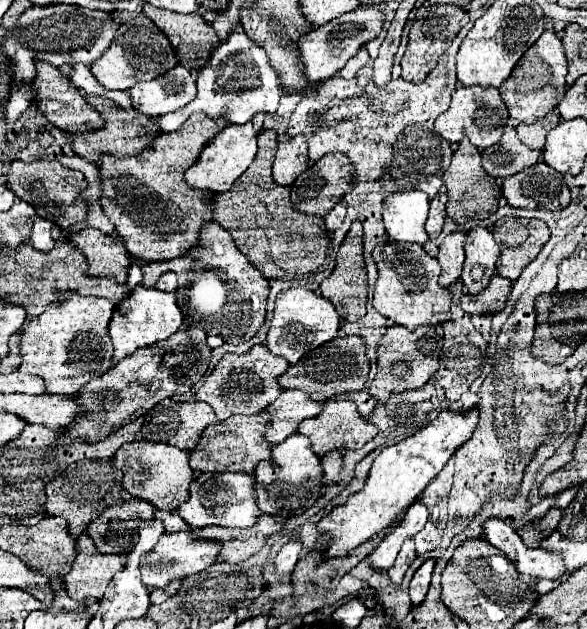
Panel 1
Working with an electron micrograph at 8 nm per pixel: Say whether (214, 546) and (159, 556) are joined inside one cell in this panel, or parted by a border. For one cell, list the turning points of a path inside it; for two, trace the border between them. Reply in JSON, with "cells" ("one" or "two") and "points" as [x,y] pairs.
{"cells":"one","points":[[186,553]]}

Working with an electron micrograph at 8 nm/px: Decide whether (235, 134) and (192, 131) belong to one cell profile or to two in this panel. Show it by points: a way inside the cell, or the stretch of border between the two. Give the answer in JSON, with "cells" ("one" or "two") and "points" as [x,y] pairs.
{"cells":"two","points":[[192,186],[188,185],[185,172],[198,162],[202,151],[208,146],[208,143],[213,142],[216,135],[219,135],[228,125],[233,124]]}

